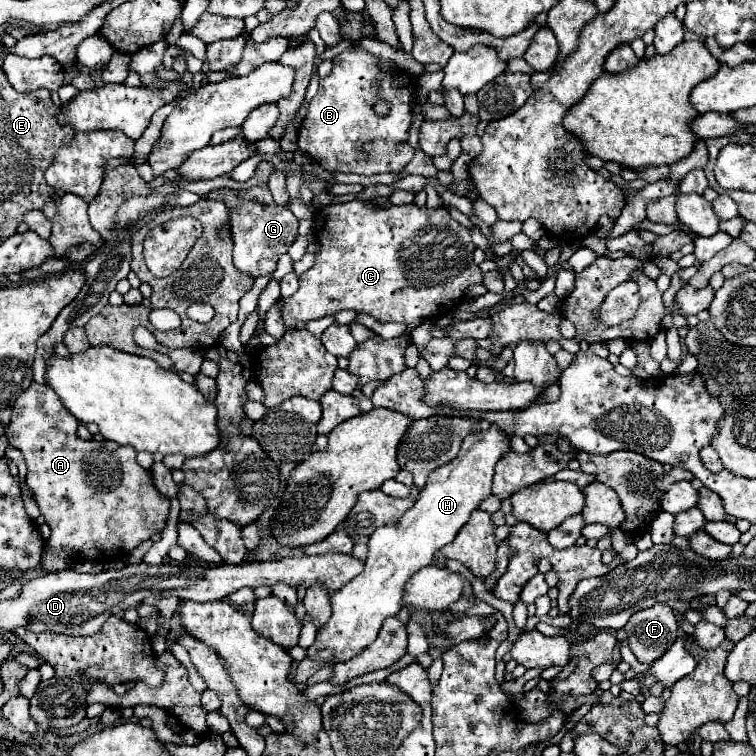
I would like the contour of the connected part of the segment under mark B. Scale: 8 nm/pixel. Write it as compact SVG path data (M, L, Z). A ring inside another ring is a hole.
M349 47L347 51L339 53L333 59L333 71L319 81L319 91L309 103L307 117L299 129L299 147L309 153L325 171L341 171L341 173L363 173L363 175L375 175L375 173L399 173L407 167L407 163L413 159L415 149L407 145L409 129L413 125L413 79L409 73L385 73L379 69L379 59L371 53L367 53L363 47ZM381 81L381 89L375 91L373 83ZM377 97L383 97L391 103L391 111L387 117L377 117L373 111L373 103Z

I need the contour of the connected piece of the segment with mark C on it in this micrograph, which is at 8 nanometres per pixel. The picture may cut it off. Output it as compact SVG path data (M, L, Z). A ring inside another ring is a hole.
M349 201L349 203L333 203L327 207L321 207L315 211L313 215L313 235L317 237L321 249L319 253L315 253L315 265L299 275L299 289L295 295L283 299L283 321L285 327L295 327L297 321L311 321L311 319L319 319L325 315L337 315L343 309L353 309L353 311L361 311L367 313L371 317L375 317L377 321L397 321L397 323L407 323L409 327L417 327L423 319L437 319L437 307L445 307L445 305L459 305L465 297L467 287L481 283L481 269L479 265L473 263L473 251L475 245L471 243L471 233L467 227L459 225L445 207L437 207L437 209L427 209L427 207L417 207L415 203L411 205L391 205L387 209L383 207L371 207L365 201Z

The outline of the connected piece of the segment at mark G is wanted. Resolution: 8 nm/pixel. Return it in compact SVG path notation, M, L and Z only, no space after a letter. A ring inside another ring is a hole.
M249 187L247 191L235 191L235 195L241 199L241 205L235 209L229 209L229 219L231 219L231 235L235 241L233 249L233 261L235 267L241 273L259 277L275 271L279 255L287 253L291 243L297 237L297 227L299 221L297 217L287 209L281 207L273 201L271 191L267 187Z

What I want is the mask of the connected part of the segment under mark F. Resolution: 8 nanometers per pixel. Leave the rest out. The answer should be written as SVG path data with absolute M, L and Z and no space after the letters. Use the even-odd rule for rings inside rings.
M657 603L637 611L625 625L627 641L641 663L657 661L677 639L677 617L671 607Z

